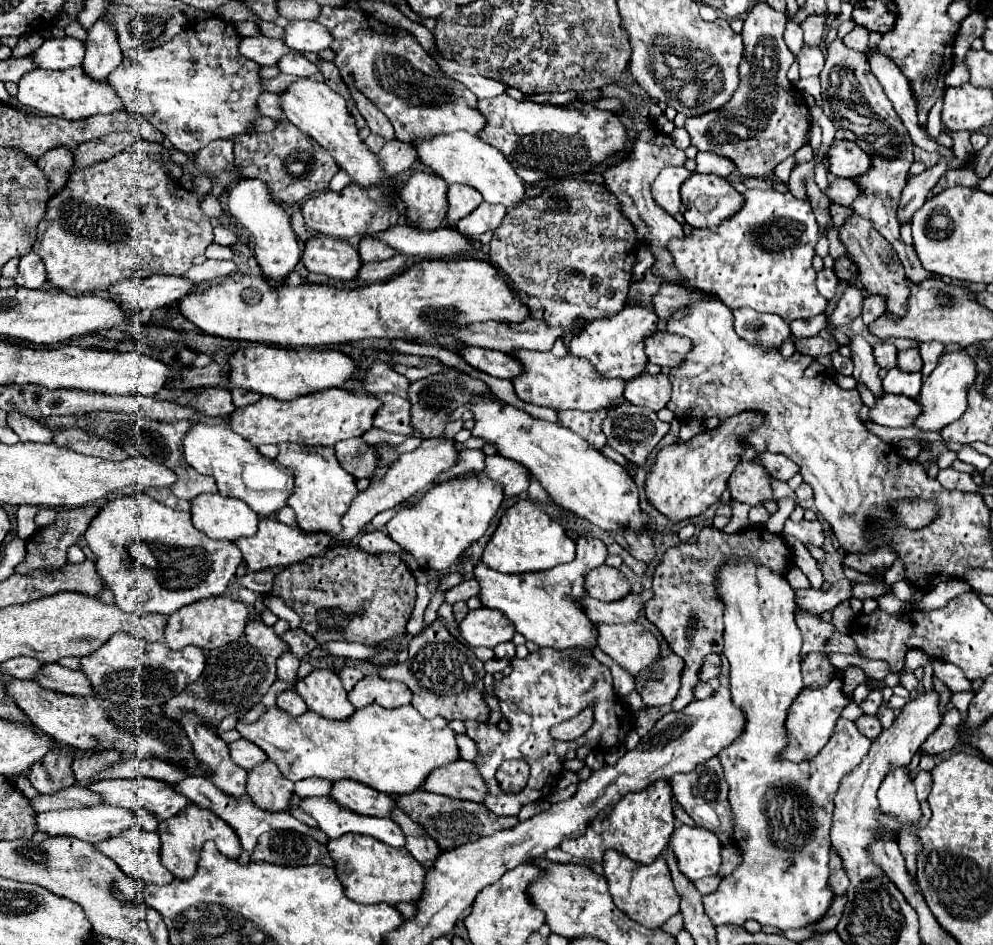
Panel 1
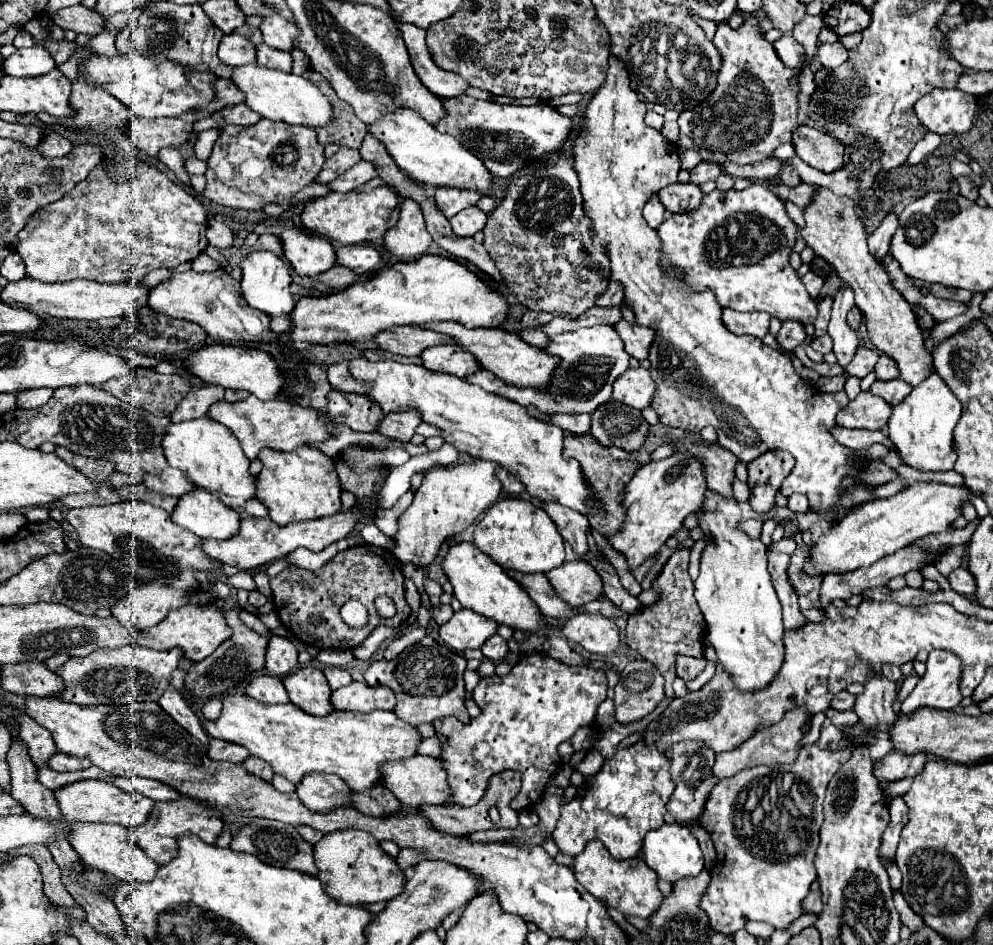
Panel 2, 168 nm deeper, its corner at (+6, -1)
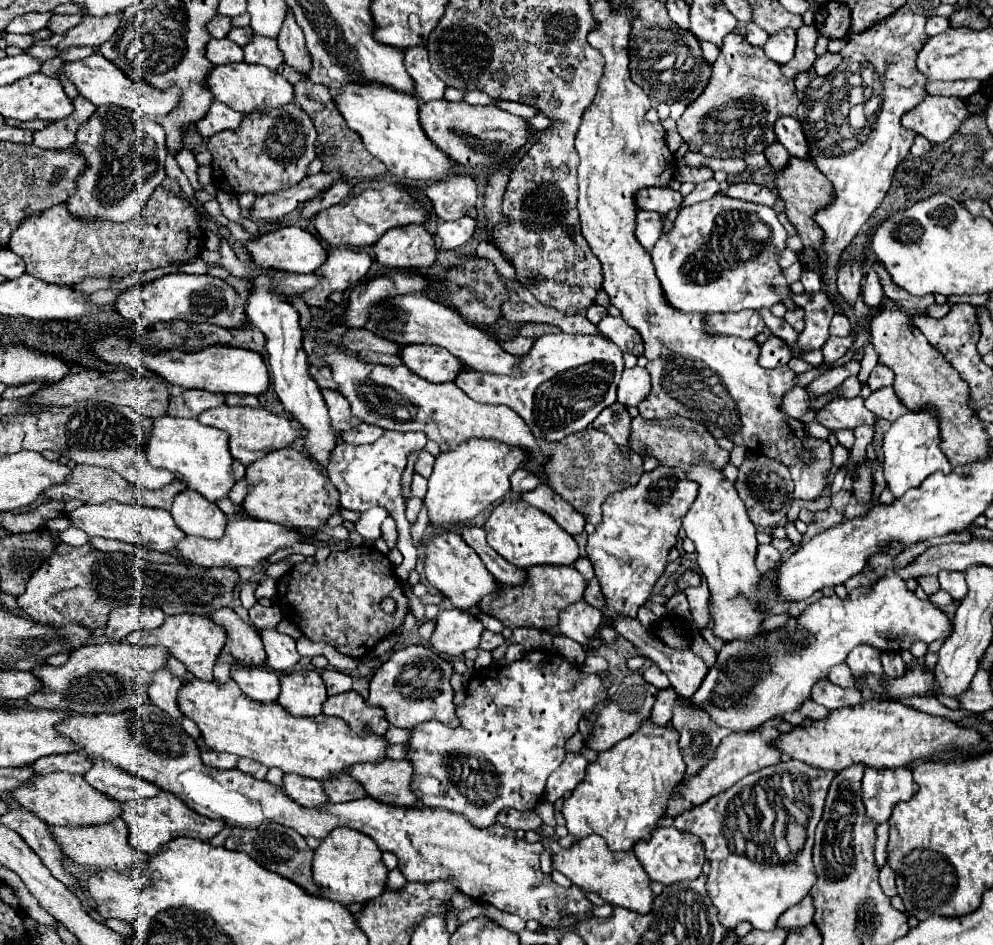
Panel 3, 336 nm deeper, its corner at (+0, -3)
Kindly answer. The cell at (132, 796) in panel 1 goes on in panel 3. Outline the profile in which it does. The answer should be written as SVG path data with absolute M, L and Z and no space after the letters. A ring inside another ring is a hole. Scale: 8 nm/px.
M73 774L37 776L33 778L33 782L13 790L13 796L21 806L35 812L51 826L95 826L107 824L107 820L115 820L121 816L121 802L109 800L105 794L97 792L91 784L87 784L83 776Z

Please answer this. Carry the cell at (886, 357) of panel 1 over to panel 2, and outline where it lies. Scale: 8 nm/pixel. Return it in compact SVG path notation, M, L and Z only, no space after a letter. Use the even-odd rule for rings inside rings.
M857 348L857 354L853 356L853 360L843 368L843 372L847 376L857 376L857 378L865 378L869 372L873 372L875 366L875 358L879 358L879 354L875 350L869 348Z

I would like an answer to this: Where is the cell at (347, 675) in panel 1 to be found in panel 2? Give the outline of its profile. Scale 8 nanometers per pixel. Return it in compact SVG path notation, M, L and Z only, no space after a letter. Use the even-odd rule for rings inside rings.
M327 666L323 668L323 674L331 686L331 690L337 690L341 686L347 686L351 682L351 674L345 670L345 668L333 668L333 666Z

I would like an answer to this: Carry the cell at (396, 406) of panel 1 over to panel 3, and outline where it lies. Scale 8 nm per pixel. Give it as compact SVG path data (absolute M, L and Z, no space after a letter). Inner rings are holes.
M321 390L327 408L329 408L329 416L331 416L331 426L337 432L345 432L349 428L355 428L361 420L357 420L357 416L351 414L349 402L345 402L345 396L341 396L339 390Z

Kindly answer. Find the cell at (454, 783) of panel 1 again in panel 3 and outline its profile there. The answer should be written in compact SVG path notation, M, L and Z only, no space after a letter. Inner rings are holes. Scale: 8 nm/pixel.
M383 760L375 764L355 764L349 772L375 800L393 806L415 806L419 796L411 788L413 764L407 760Z

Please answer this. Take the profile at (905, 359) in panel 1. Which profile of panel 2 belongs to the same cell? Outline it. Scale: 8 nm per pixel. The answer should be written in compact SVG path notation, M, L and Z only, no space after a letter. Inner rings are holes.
M885 354L879 356L877 364L875 364L875 376L877 380L893 380L897 378L897 370L895 370L895 362L891 362L891 358L887 358Z

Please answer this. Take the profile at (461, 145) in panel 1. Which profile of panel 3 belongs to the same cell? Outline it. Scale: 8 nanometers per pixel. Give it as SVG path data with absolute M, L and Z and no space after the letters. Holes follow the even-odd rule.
M365 84L347 86L335 98L335 104L349 128L363 138L365 148L377 156L389 172L427 184L457 174L457 162L449 160L449 156L445 156L441 148L435 148L429 136L425 136L419 122L419 100L415 96L379 84Z

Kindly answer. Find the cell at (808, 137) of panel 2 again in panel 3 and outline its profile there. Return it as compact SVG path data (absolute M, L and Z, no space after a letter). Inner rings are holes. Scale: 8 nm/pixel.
M791 116L779 118L775 124L775 134L777 134L777 140L789 150L791 156L797 156L803 160L809 158L809 144L805 140L805 132L801 132L801 124L797 124L795 118Z

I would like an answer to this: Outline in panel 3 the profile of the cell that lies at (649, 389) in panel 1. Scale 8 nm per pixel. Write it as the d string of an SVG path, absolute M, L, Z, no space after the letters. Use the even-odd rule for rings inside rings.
M627 368L617 386L617 400L625 406L637 406L641 404L641 400L645 400L645 396L649 396L649 388L651 380L645 368Z

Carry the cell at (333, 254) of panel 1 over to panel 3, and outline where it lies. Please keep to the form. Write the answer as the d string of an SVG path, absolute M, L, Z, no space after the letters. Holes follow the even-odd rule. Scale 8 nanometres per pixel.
M297 226L279 228L273 232L267 232L265 236L251 240L247 244L247 252L251 254L251 258L257 264L261 264L265 268L277 268L277 270L295 272L295 274L311 274L325 262L325 248L321 246L321 242L313 234L309 234L307 230L297 228Z

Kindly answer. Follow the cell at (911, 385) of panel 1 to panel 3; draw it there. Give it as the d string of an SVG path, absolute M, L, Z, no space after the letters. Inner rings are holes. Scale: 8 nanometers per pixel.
M885 386L885 388L879 388L875 390L867 400L865 400L865 406L875 412L879 418L885 418L889 422L897 420L901 414L907 412L907 408L897 400L897 394L893 392L891 386Z

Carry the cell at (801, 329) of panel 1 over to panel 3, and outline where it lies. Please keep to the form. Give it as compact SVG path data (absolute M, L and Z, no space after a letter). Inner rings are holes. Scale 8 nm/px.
M769 336L769 340L761 346L759 364L763 368L777 368L777 366L787 364L791 358L793 358L793 352L785 344L785 340L781 340L777 336Z

